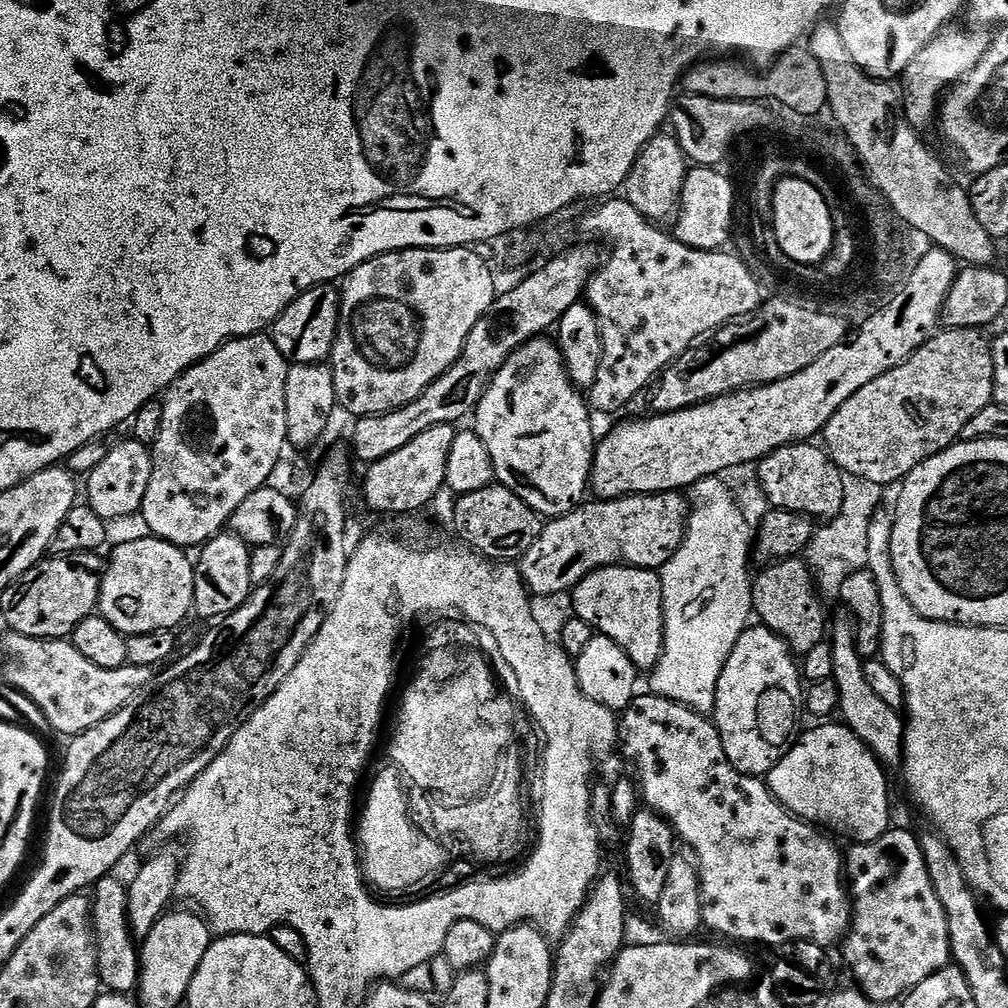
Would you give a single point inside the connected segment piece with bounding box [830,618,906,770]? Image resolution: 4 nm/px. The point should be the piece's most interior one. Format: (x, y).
(882, 728)

